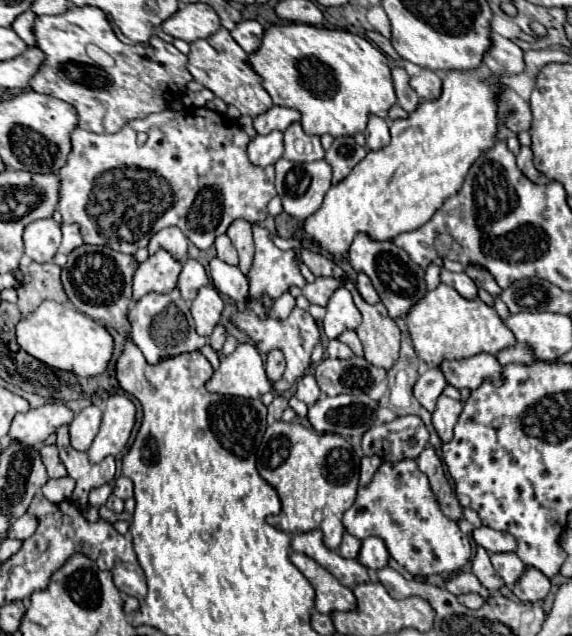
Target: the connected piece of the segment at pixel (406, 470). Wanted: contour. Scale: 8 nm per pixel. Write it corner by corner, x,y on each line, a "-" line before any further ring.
416,459
382,463
372,481
358,489
358,497
344,513
342,523
346,531
360,541
372,535
380,537
386,543
390,557
412,575
454,573
462,569
472,555
468,537
442,513
426,475
418,471

